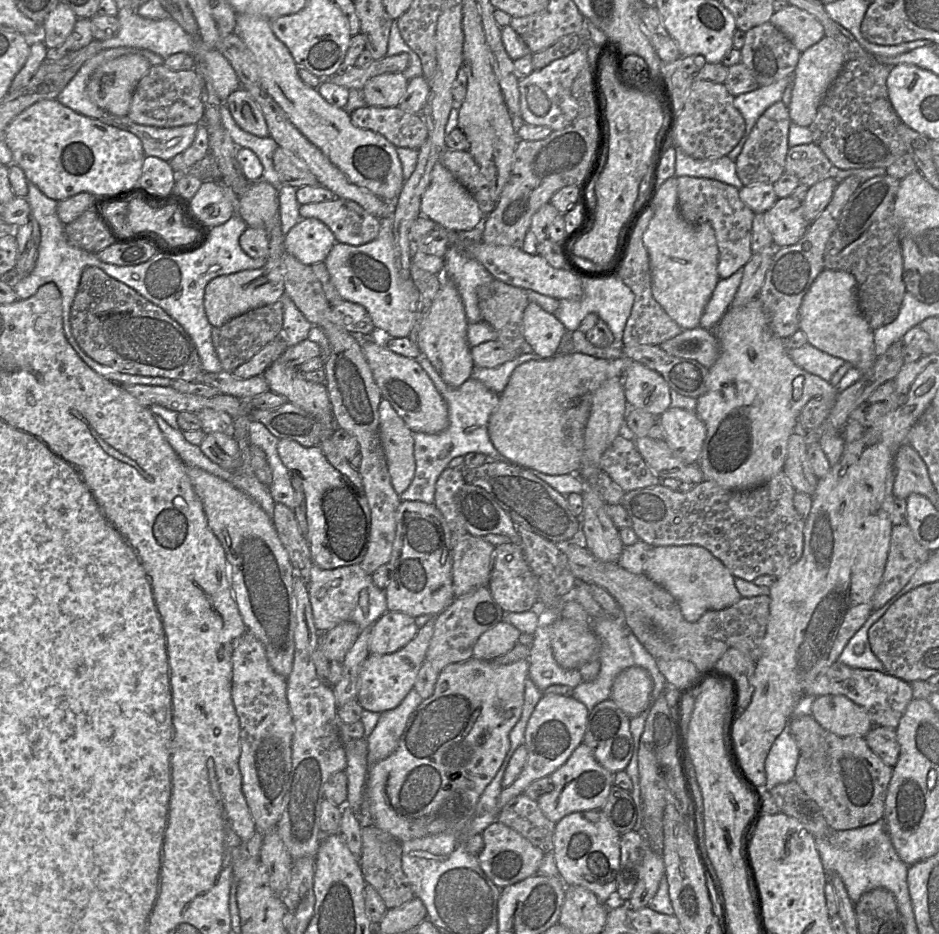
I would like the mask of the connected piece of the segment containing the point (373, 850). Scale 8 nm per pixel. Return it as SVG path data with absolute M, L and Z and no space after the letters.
M375 825L362 827L362 851L359 864L365 882L376 889L387 909L399 907L415 897L402 870L402 842L388 832Z

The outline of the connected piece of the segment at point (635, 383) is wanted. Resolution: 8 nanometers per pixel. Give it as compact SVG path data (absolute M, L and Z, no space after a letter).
M631 361L623 377L626 401L631 408L659 417L671 402L670 387L656 371L640 362Z

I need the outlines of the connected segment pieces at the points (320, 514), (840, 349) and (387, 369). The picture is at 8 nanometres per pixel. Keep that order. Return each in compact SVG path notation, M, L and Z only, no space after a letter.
M280 439L278 454L290 475L300 478L306 506L307 534L312 564L334 569L360 564L370 541L371 512L364 490L333 467L319 446L306 447L294 440Z
M824 269L803 297L799 320L800 330L806 335L810 345L843 359L862 374L873 366L877 358L873 341L874 330L860 311L857 282L849 272Z
M372 338L361 341L374 380L385 398L412 432L436 434L449 426L448 406L416 359L397 354Z

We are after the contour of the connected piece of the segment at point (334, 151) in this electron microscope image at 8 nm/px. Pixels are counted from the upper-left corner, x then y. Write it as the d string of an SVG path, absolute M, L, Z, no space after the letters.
M237 14L234 33L250 50L258 67L260 85L282 108L292 124L338 167L348 179L385 202L394 202L405 182L396 147L384 136L356 127L344 108L328 103L298 75L298 66L288 48L273 33L266 18Z

